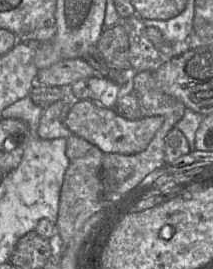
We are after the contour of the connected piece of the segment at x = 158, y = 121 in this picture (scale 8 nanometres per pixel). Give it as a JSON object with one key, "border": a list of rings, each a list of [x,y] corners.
{"border":[[[90,99],[73,100],[68,106],[64,123],[72,134],[97,146],[103,153],[135,154],[147,148],[164,122],[161,116],[128,120]]]}

